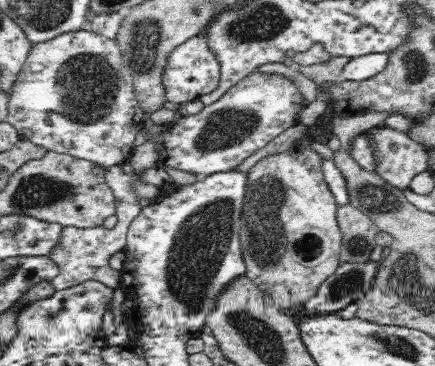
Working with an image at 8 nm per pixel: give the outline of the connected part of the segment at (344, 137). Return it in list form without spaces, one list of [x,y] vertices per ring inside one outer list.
[[[372,111],[372,113],[364,113],[358,115],[346,115],[335,117],[330,124],[331,133],[338,136],[341,147],[350,153],[352,142],[360,134],[364,134],[371,128],[384,127],[384,120],[390,116],[386,111]]]

